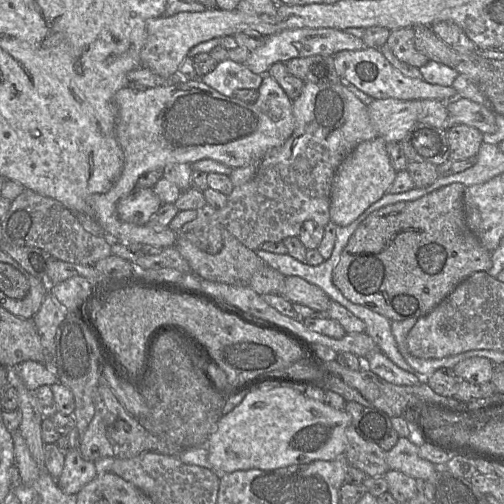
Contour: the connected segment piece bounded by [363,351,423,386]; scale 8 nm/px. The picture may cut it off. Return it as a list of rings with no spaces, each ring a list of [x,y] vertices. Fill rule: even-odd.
[[[381,351],[371,352],[363,361],[370,371],[396,385],[417,385],[423,379],[415,372],[408,372],[398,367]]]

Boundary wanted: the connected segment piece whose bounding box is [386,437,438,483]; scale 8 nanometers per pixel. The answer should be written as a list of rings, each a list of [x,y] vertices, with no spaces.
[[[400,437],[396,445],[387,452],[386,461],[389,470],[400,471],[419,483],[438,471],[436,465],[419,456],[419,447],[406,437]]]

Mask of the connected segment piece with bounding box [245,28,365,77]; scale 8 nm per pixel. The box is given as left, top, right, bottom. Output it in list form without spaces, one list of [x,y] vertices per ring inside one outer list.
[[[297,28],[286,29],[266,37],[262,45],[250,52],[245,65],[255,74],[264,77],[270,66],[276,62],[287,62],[293,58],[304,58],[314,55],[334,56],[344,50],[363,49],[364,42],[343,30],[335,28]]]

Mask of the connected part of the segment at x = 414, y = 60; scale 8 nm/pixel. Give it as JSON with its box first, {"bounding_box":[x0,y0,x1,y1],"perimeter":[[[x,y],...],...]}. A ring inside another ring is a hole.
{"bounding_box":[386,28,429,68],"perimeter":[[[400,28],[390,31],[386,45],[402,62],[420,68],[429,62],[429,58],[415,48],[413,28]]]}

